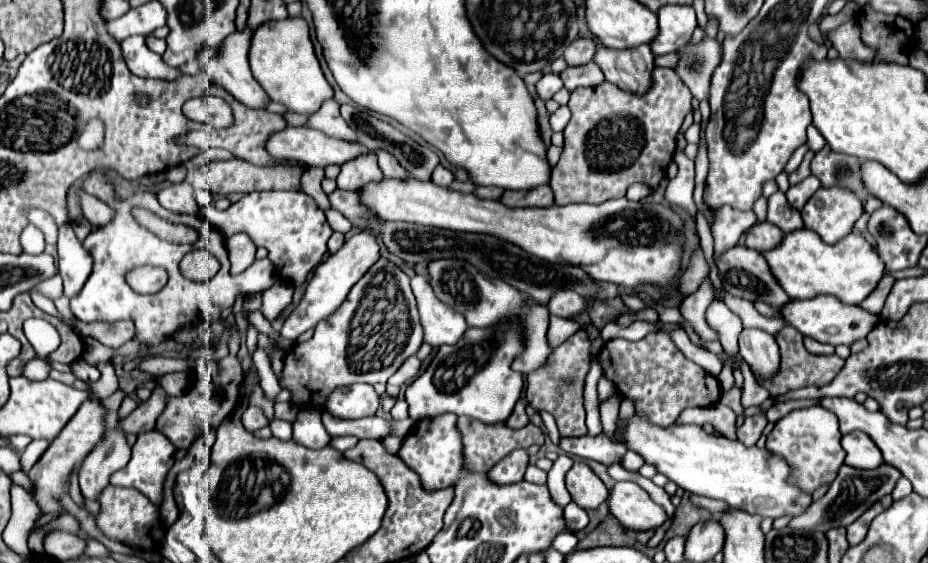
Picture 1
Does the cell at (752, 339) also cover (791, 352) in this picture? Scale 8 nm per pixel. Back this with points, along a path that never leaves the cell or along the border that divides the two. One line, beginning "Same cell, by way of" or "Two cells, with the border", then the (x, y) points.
Two cells, with the border (762, 385), (779, 373), (781, 354), (775, 337)

